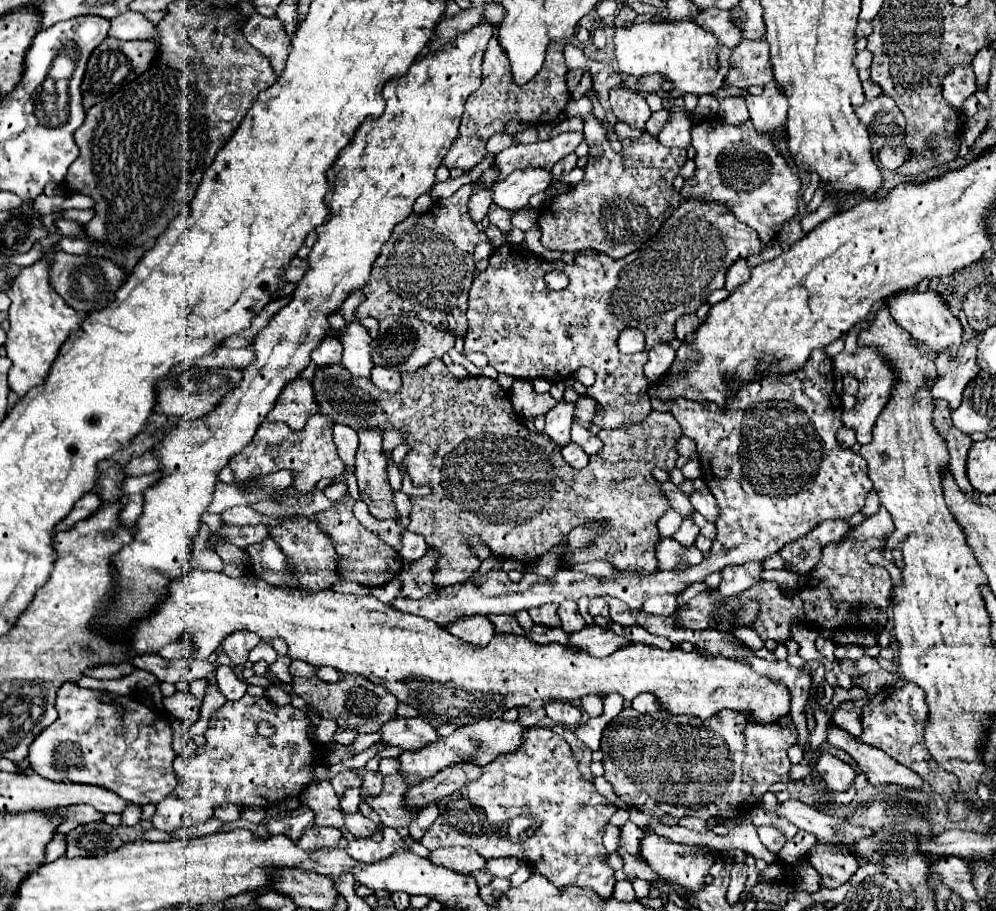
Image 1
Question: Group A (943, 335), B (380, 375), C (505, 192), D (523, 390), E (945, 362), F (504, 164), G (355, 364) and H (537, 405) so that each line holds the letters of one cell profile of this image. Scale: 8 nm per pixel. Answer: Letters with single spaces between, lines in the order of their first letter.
A
B
C
D H
E
F
G

